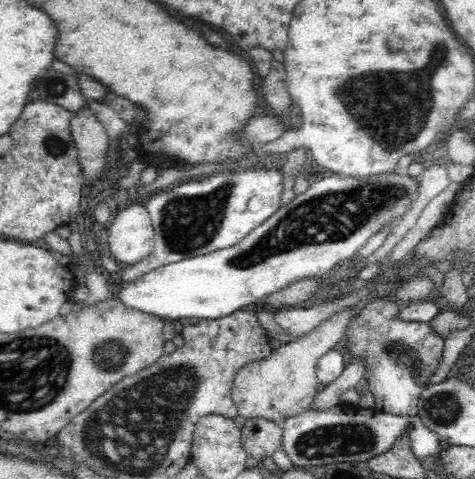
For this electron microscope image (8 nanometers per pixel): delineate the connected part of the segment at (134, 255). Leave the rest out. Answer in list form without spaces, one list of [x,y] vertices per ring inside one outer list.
[[[137,203],[118,212],[109,228],[110,250],[122,267],[136,264],[150,256],[154,242],[151,217],[147,209]]]

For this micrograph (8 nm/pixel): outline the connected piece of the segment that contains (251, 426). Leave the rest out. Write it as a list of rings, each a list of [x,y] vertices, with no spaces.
[[[252,418],[246,419],[241,428],[241,443],[248,459],[252,463],[261,463],[265,456],[271,456],[274,451],[281,448],[282,425],[268,419]]]

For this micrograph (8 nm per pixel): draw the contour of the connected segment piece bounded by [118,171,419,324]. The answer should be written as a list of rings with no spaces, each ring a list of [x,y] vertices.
[[[405,171],[368,178],[346,178],[344,175],[328,172],[314,174],[312,183],[304,192],[295,195],[288,204],[278,208],[272,217],[254,227],[233,247],[155,268],[144,276],[130,280],[130,284],[122,284],[118,290],[118,298],[123,306],[156,314],[177,324],[179,318],[216,320],[243,309],[248,304],[258,304],[272,292],[278,292],[296,280],[316,279],[338,269],[346,270],[349,258],[352,258],[359,248],[362,248],[362,244],[368,238],[372,238],[384,223],[392,220],[398,222],[405,216],[419,194],[418,179]]]

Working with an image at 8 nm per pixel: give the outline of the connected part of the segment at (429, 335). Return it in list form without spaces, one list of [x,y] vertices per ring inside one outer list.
[[[374,300],[374,302],[370,302],[370,304],[366,304],[366,306],[364,306],[364,308],[358,312],[358,316],[356,316],[356,318],[353,318],[352,314],[352,318],[347,320],[347,326],[343,332],[344,344],[346,344],[346,350],[350,352],[350,356],[352,356],[352,358],[356,358],[356,356],[364,356],[364,358],[366,358],[366,364],[368,364],[368,380],[370,380],[370,378],[374,378],[374,382],[378,382],[378,396],[375,397],[375,409],[394,416],[402,416],[404,418],[413,419],[416,415],[418,415],[418,400],[420,393],[428,386],[428,381],[425,380],[425,378],[432,376],[432,374],[436,374],[436,370],[439,369],[440,360],[442,360],[444,350],[444,339],[433,331],[433,328],[429,325],[429,323],[402,322],[402,320],[398,320],[398,316],[396,316],[396,314],[398,314],[396,301],[394,304],[392,304],[392,302],[388,302],[388,300]]]

